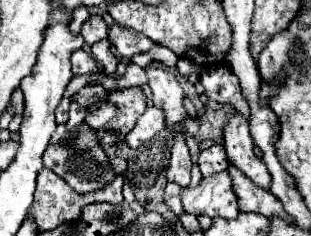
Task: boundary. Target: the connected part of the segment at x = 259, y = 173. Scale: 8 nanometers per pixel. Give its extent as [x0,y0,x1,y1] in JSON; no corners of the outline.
[224,114,272,190]

